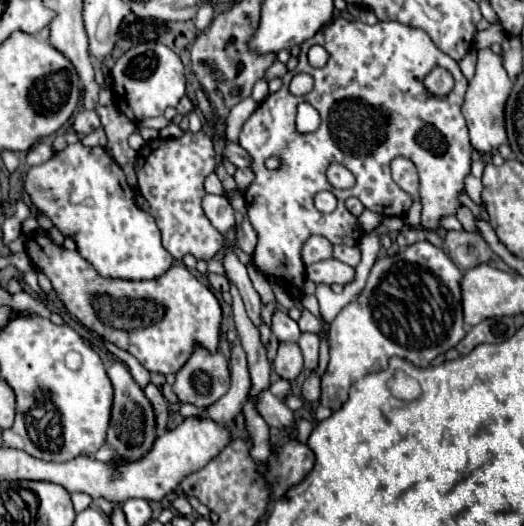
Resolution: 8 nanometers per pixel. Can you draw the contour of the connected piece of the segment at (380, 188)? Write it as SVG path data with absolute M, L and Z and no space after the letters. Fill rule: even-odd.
M336 18L302 44L298 60L296 70L284 76L282 88L258 106L240 132L240 146L252 156L252 170L256 174L256 180L244 194L250 224L258 232L258 246L252 262L266 276L288 282L284 286L290 294L298 294L298 288L304 282L306 272L300 260L300 248L310 236L320 234L334 244L348 246L356 246L362 238L362 232L350 232L350 212L346 212L344 206L348 196L360 198L368 210L384 216L404 216L408 212L412 196L390 176L390 162L396 156L410 158L418 168L422 226L430 230L440 226L442 216L456 214L460 206L458 194L464 190L464 178L470 174L472 164L468 128L460 112L468 80L458 64L444 54L426 32L408 28L400 22L378 22L368 26L360 20L348 22L346 18ZM314 44L324 46L330 54L324 68L312 68L306 58ZM436 66L450 70L456 80L456 86L448 96L428 96L422 86L424 76ZM298 72L314 76L314 90L306 96L292 96L288 92L292 76ZM300 102L310 102L320 112L322 124L316 132L300 134L296 130L296 106ZM374 114L386 118L384 138L378 144L380 124ZM364 142L372 142L368 152L364 152ZM270 156L282 160L278 170L268 170L264 166L264 160ZM332 162L346 166L356 176L354 188L338 190L328 182L326 170ZM320 190L330 190L338 198L338 208L332 214L322 214L314 208L312 198Z

